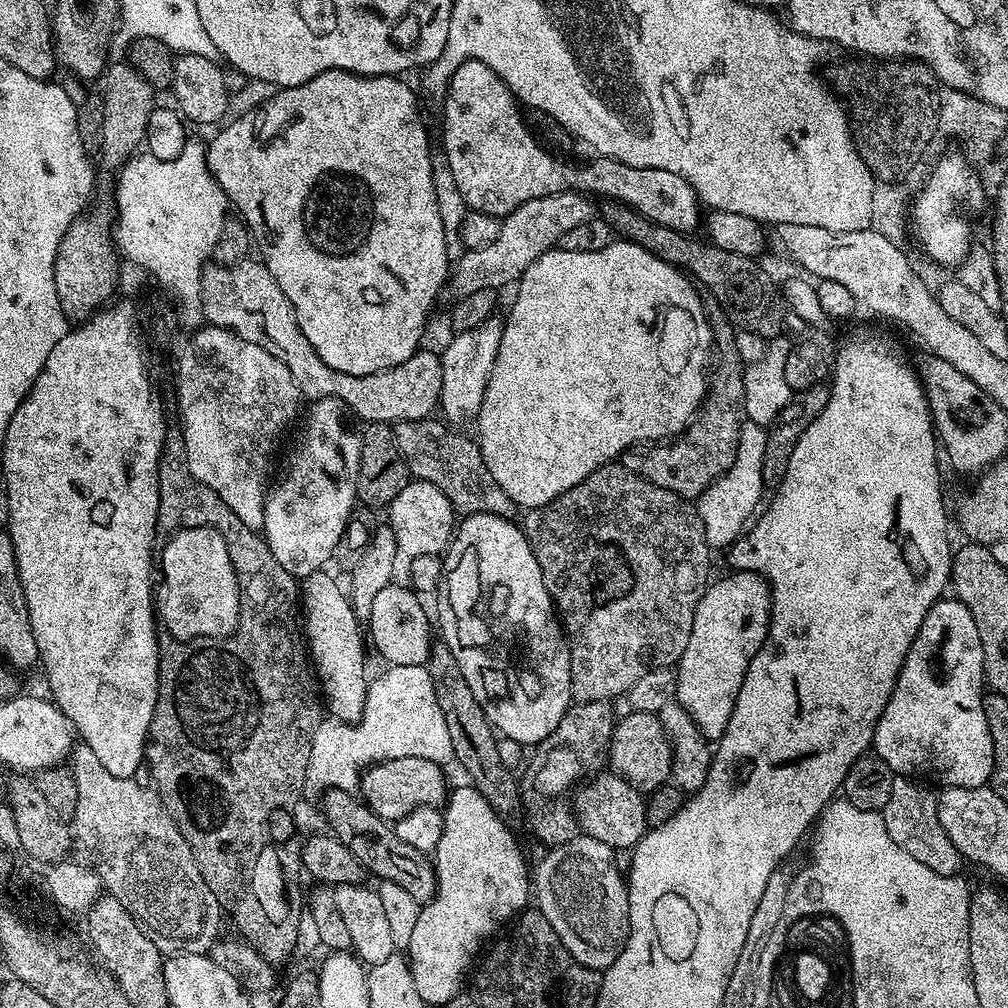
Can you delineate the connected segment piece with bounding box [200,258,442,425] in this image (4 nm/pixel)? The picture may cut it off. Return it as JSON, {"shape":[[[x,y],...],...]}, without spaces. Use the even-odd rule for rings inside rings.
{"shape":[[[255,259],[233,265],[212,262],[201,272],[202,310],[211,327],[225,328],[246,342],[254,342],[254,346],[262,346],[262,350],[270,350],[274,358],[287,366],[309,401],[334,398],[360,422],[395,425],[402,420],[427,420],[437,411],[442,390],[442,362],[435,351],[418,350],[398,366],[365,376],[342,374],[326,366],[314,346],[306,342],[290,298],[282,294],[282,286],[274,282],[274,274],[270,274],[268,267]]]}

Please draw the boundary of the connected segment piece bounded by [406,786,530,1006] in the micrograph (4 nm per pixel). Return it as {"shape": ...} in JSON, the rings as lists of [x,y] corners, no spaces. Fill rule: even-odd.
{"shape":[[[473,786],[453,787],[442,811],[444,814],[442,838],[438,838],[438,846],[434,853],[436,893],[421,907],[418,923],[415,924],[410,938],[410,946],[406,949],[414,985],[428,1006],[432,1004],[443,1006],[460,995],[462,991],[460,979],[468,967],[469,969],[473,967],[477,959],[476,951],[483,946],[484,939],[499,924],[507,925],[530,904],[530,868],[524,865],[524,852],[516,841],[516,832],[490,808],[490,803],[482,798],[478,789]]]}

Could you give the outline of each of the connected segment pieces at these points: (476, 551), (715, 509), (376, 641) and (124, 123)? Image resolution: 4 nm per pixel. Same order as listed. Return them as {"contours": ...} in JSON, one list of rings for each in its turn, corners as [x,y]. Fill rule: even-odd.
{"contours":[[[[474,514],[459,521],[443,557],[444,576],[435,597],[436,616],[440,619],[439,635],[458,660],[467,685],[495,731],[522,746],[535,746],[562,722],[573,703],[570,650],[558,613],[542,582],[538,558],[530,550],[523,527],[514,521],[494,514]]],[[[745,422],[740,431],[738,450],[736,451],[736,457],[730,466],[730,470],[723,472],[698,497],[698,511],[704,520],[706,542],[709,549],[727,549],[732,545],[745,531],[746,525],[753,519],[757,509],[761,507],[760,495],[766,491],[764,475],[762,474],[762,462],[765,458],[766,428],[762,425]]],[[[393,582],[381,590],[374,598],[374,606],[370,606],[370,614],[366,617],[366,628],[370,633],[370,644],[380,651],[380,656],[389,665],[418,666],[427,665],[429,652],[432,651],[433,637],[428,637],[428,616],[420,605],[421,597],[411,587]]],[[[127,62],[109,63],[105,67],[102,83],[104,83],[104,89],[102,89],[104,117],[98,153],[100,152],[100,160],[106,167],[119,170],[132,159],[139,149],[136,147],[139,144],[141,147],[145,143],[146,126],[150,122],[150,114],[154,107],[154,101],[152,101],[154,89],[150,82],[146,82],[146,78],[142,78],[140,71]]]]}

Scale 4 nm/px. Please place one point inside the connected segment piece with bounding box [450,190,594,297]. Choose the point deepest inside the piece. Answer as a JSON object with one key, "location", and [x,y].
{"location":[537,226]}

